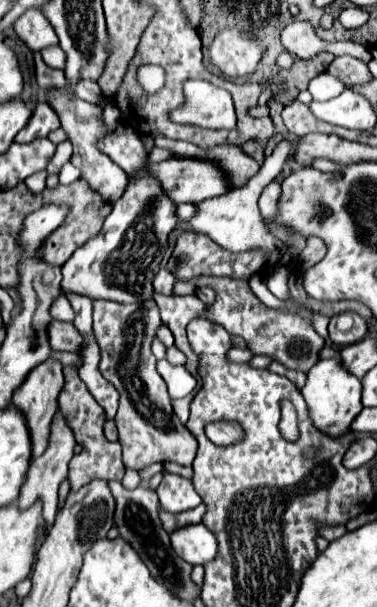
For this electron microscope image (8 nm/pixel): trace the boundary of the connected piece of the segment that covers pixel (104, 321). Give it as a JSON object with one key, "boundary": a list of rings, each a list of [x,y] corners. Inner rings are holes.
{"boundary":[[[153,298],[141,304],[117,304],[111,300],[93,302],[93,332],[97,334],[101,348],[99,372],[121,396],[115,424],[123,446],[123,464],[133,470],[141,470],[153,462],[191,466],[197,452],[197,440],[193,434],[181,422],[175,424],[167,384],[157,372],[157,358],[151,352],[151,342],[159,326],[159,308]],[[131,314],[133,320],[129,320]]]}

